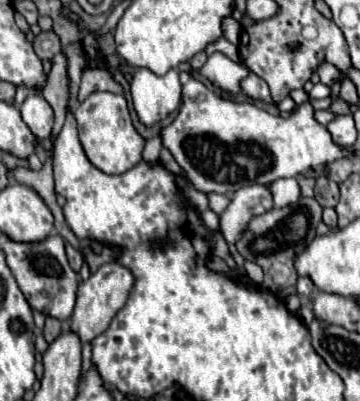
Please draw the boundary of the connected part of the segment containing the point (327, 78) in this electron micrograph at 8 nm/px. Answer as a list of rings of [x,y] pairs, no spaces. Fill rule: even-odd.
[[[329,62],[319,64],[317,72],[319,72],[321,82],[323,82],[323,84],[327,84],[327,86],[331,86],[331,84],[337,80],[337,76],[339,76],[339,70],[337,70],[333,64],[329,64]]]

